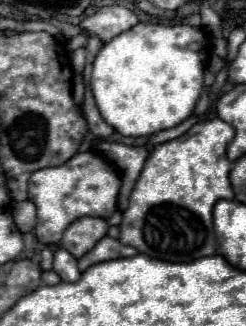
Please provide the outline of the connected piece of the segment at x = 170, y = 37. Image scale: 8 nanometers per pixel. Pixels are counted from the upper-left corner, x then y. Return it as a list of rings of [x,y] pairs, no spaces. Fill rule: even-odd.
[[[140,22],[106,42],[90,78],[102,118],[124,136],[152,136],[184,122],[202,90],[208,62],[208,34],[188,24]]]

